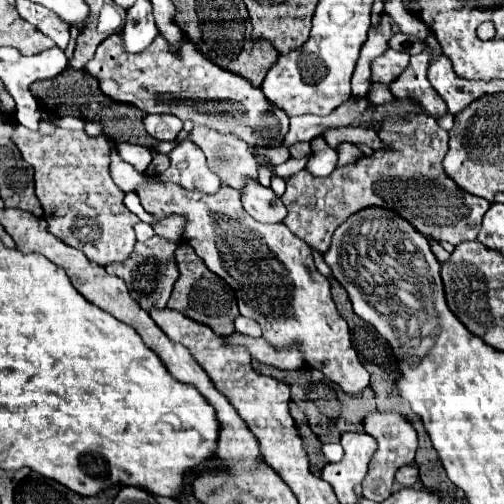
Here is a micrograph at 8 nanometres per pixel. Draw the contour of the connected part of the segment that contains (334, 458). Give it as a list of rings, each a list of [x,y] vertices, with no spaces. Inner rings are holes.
[[[333,443],[333,445],[325,445],[321,451],[323,451],[325,459],[327,459],[327,461],[330,463],[339,462],[341,455],[343,455],[343,449],[341,449],[341,445],[339,445],[339,443]]]

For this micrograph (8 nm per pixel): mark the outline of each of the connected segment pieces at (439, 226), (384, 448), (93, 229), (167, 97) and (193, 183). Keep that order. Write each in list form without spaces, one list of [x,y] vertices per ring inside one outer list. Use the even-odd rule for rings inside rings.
[[[407,113],[403,117],[387,115],[379,137],[393,147],[393,153],[379,151],[375,157],[363,159],[361,163],[335,169],[327,177],[313,177],[305,169],[299,177],[289,177],[289,185],[281,197],[287,207],[283,223],[299,239],[323,253],[331,245],[335,225],[351,215],[351,211],[377,205],[399,211],[417,231],[437,241],[447,241],[455,247],[463,241],[475,241],[481,219],[491,203],[459,191],[459,187],[443,175],[441,161],[447,153],[447,131],[431,117]]]
[[[373,411],[369,417],[365,417],[365,431],[377,439],[379,449],[373,455],[373,459],[369,463],[369,473],[363,479],[363,495],[371,501],[381,503],[383,499],[387,499],[391,495],[391,485],[393,485],[395,471],[401,465],[415,463],[417,433],[411,427],[411,423],[407,423],[407,419],[403,419],[399,413],[393,413],[393,411],[385,411],[385,413]]]
[[[23,125],[15,129],[15,135],[11,139],[19,147],[23,159],[35,169],[35,191],[45,211],[49,231],[55,233],[63,243],[81,249],[85,257],[97,265],[105,267],[113,261],[125,261],[131,255],[133,245],[137,241],[133,227],[135,223],[139,223],[139,217],[125,207],[125,191],[121,191],[109,175],[111,139],[89,137],[85,131],[69,129],[59,129],[59,135],[39,135],[37,131],[31,131]]]
[[[113,33],[99,45],[95,57],[85,65],[85,69],[99,81],[105,95],[121,103],[131,103],[145,113],[171,113],[181,121],[199,123],[199,109],[195,109],[195,105],[185,105],[185,101],[195,103],[199,99],[221,99],[221,103],[231,105],[219,105],[217,111],[245,111],[247,115],[247,121],[237,129],[221,125],[223,133],[239,135],[239,139],[247,139],[251,145],[277,147],[289,131],[289,117],[267,101],[261,87],[253,87],[249,79],[215,65],[187,37],[183,37],[177,51],[171,51],[169,41],[159,33],[145,51],[127,53],[123,47],[123,33]]]
[[[177,139],[179,145],[169,153],[171,167],[161,175],[165,183],[177,183],[191,191],[213,195],[221,189],[219,177],[207,167],[203,151],[189,139]]]

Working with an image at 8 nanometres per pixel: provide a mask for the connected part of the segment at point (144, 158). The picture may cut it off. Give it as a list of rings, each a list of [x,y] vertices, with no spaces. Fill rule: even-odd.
[[[117,143],[117,155],[131,163],[137,171],[145,173],[147,165],[151,163],[151,151],[143,145],[133,145],[133,143]]]

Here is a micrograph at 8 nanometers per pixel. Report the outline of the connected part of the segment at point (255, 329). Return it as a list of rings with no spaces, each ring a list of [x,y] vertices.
[[[239,315],[239,317],[235,319],[235,329],[237,329],[237,333],[249,335],[249,337],[259,337],[259,335],[261,335],[259,323],[255,323],[253,319],[247,319],[247,317],[243,317],[243,315]]]

